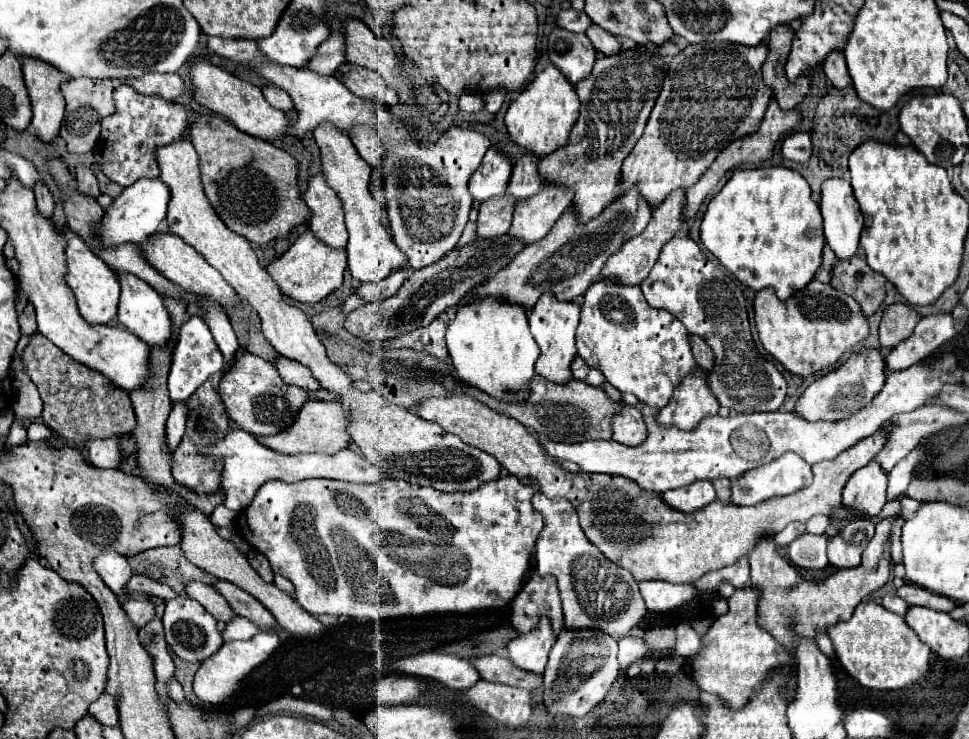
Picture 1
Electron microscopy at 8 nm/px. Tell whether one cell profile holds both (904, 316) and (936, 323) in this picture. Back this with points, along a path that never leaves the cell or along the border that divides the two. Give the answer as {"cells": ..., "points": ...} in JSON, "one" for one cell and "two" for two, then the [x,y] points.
{"cells":"two","points":[[888,351],[898,346],[903,340],[911,337],[922,315]]}

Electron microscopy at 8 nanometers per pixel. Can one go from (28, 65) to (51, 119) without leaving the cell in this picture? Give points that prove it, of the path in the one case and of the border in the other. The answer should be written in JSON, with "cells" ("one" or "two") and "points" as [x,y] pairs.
{"cells":"one","points":[[52,109]]}

